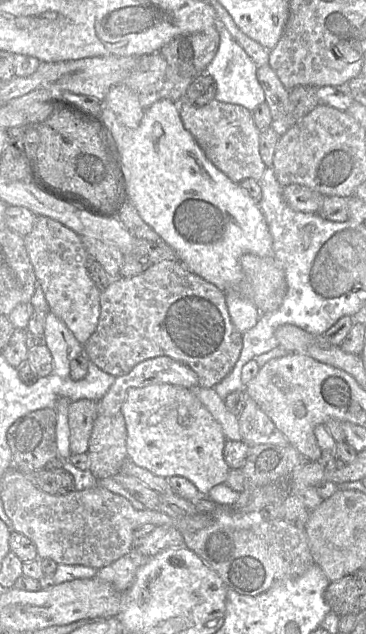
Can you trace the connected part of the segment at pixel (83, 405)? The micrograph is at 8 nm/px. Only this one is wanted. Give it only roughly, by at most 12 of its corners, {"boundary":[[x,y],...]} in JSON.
{"boundary":[[81,399],[68,409],[71,454],[88,452],[97,402]]}

